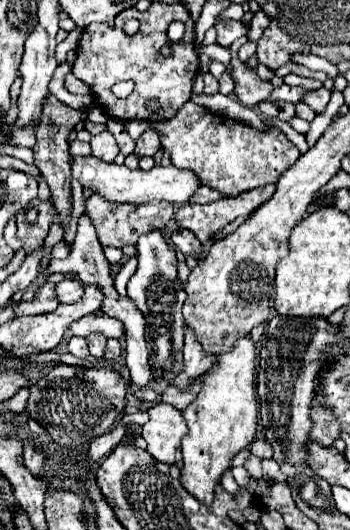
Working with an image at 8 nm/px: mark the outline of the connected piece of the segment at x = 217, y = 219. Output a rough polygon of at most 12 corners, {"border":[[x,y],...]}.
{"border":[[264,185],[208,205],[186,203],[176,223],[202,243],[274,195]]}

